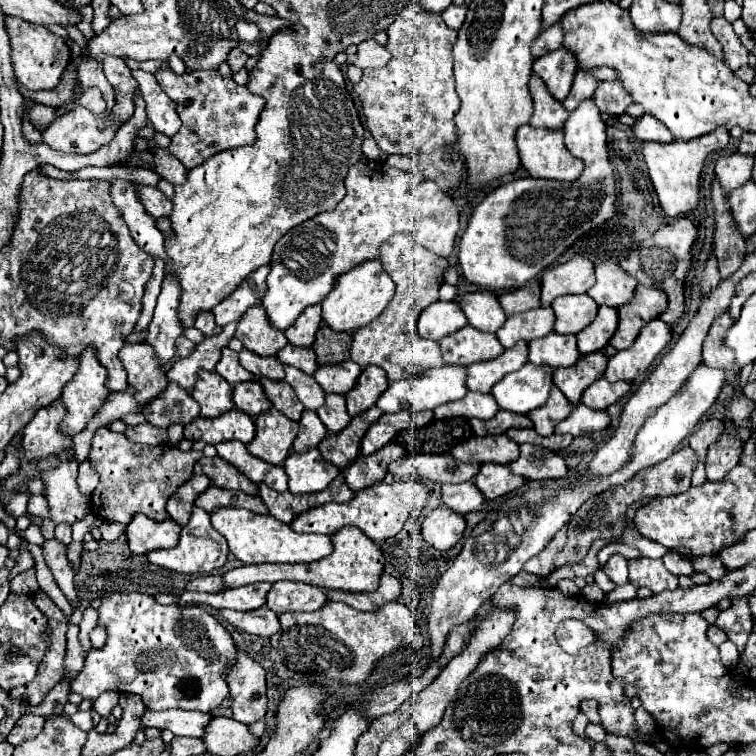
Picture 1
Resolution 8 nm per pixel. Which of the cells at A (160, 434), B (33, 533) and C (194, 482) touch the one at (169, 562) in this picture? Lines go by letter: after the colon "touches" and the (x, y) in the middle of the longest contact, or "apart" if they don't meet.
A: apart
B: apart
C: touches (190, 517)

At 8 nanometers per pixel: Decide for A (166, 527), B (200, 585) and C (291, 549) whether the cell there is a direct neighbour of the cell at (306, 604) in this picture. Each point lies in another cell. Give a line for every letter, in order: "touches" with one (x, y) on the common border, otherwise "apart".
A: apart
B: apart
C: apart

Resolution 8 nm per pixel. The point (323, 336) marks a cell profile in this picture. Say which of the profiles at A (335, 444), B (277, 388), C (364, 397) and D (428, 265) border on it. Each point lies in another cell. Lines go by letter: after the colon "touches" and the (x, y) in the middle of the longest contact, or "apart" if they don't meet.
A: apart
B: apart
C: apart
D: touches (350, 345)

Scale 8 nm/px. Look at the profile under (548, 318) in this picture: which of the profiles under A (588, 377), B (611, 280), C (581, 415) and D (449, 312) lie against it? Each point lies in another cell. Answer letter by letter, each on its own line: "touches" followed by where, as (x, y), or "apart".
A: apart
B: apart
C: apart
D: apart

